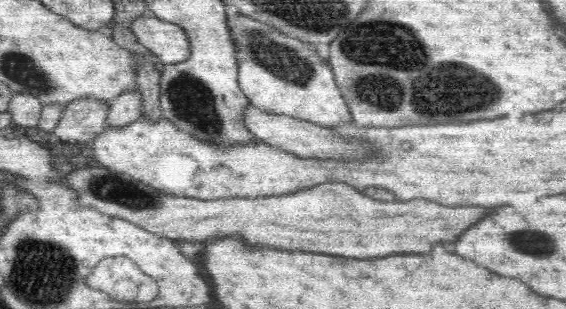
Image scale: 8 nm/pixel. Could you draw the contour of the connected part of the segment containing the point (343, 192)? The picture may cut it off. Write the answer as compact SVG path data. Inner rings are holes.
M102 166L102 168L80 168L76 172L71 172L67 175L62 175L64 180L60 182L66 182L72 190L76 190L80 194L81 208L88 206L88 208L94 208L97 212L100 212L104 216L112 216L113 218L120 218L121 220L128 220L131 224L140 226L148 232L154 232L154 234L160 234L160 236L166 236L166 238L174 238L174 240L190 240L190 242L206 242L206 240L212 240L214 236L228 236L230 234L242 234L244 240L254 246L254 248L282 248L282 250L306 250L306 252L324 252L324 254L334 254L334 256L344 256L344 258L384 258L384 256L390 256L390 254L410 254L410 252L418 252L418 254L426 254L436 242L454 242L462 232L466 232L472 224L476 224L482 216L488 214L488 208L482 208L482 206L470 206L470 208L448 208L442 206L442 204L436 204L436 202L428 202L428 200L414 199L407 201L379 201L374 200L372 197L364 196L362 192L356 190L352 186L346 183L326 183L319 184L315 187L306 188L306 190L300 190L296 192L289 192L281 195L263 196L256 198L231 198L231 199L197 199L194 197L181 197L172 196L166 194L166 192L160 192L156 188L152 188L148 184L144 184L141 181L134 179L126 173L115 172L112 169Z

